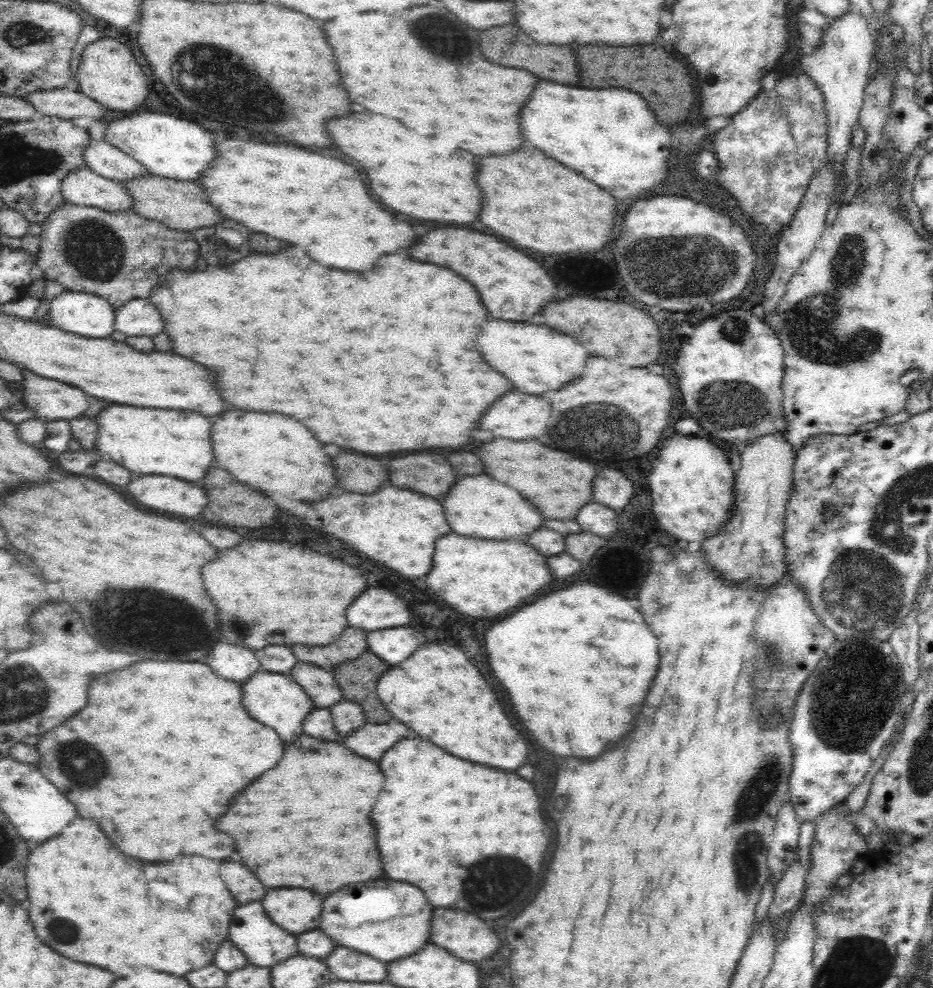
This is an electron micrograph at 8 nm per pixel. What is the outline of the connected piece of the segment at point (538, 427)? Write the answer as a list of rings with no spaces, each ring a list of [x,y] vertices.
[[[508,392],[496,398],[488,410],[484,410],[476,428],[490,432],[496,438],[532,440],[546,432],[548,416],[550,406],[542,400],[520,392]]]

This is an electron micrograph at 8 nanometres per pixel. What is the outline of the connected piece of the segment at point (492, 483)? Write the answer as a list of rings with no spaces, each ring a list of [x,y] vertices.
[[[484,474],[462,476],[456,480],[444,500],[439,500],[450,532],[463,537],[494,540],[523,539],[542,524],[540,514],[520,498],[520,494]]]

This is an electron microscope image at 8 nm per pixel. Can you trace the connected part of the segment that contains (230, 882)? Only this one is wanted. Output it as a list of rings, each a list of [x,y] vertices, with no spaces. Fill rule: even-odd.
[[[224,862],[220,866],[220,878],[238,904],[248,904],[264,896],[262,884],[238,862]]]

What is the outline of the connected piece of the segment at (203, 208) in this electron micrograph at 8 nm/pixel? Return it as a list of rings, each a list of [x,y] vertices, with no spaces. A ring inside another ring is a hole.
[[[149,175],[120,182],[131,198],[131,212],[140,217],[157,221],[176,230],[195,230],[202,226],[219,225],[220,214],[207,203],[203,190],[195,181],[179,181]]]

